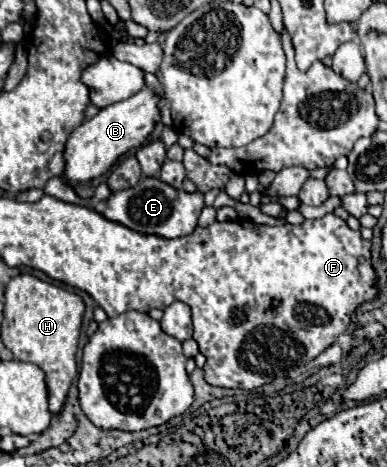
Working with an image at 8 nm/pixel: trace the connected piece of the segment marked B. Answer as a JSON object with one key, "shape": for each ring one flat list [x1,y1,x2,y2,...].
{"shape":[[142,88,138,94,122,102,102,108,94,118,78,126,66,142,66,150,64,150,66,170,62,176,70,184,78,184,78,182,88,182,92,178,106,174,122,154,126,154,132,148,142,146,146,138,152,134,156,126,154,122,160,122,158,102,160,102,160,96,154,90]]}

